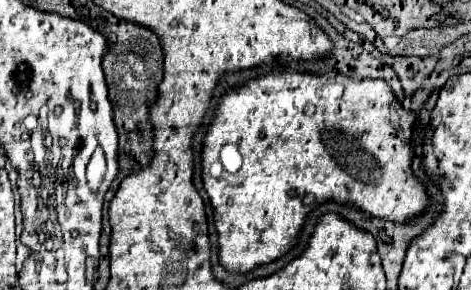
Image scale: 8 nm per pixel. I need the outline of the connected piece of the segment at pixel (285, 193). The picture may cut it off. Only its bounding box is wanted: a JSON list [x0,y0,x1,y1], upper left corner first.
[201,70,431,274]

